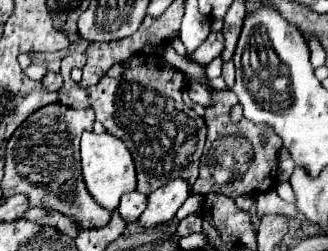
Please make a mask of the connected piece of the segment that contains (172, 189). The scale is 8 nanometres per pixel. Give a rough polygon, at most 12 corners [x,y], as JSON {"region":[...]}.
{"region":[[183,178],[149,194],[139,218],[153,228],[169,222],[191,190]]}

